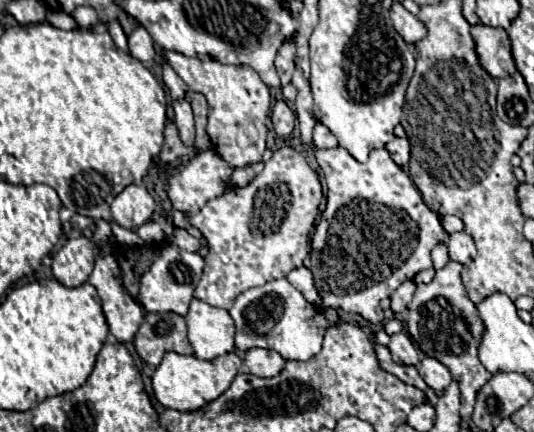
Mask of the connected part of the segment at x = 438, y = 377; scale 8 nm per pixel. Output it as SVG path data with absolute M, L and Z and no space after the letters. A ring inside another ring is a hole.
M426 356L426 358L420 362L418 372L420 372L420 376L424 378L424 382L426 382L436 394L442 394L442 392L448 388L448 384L452 382L450 370L448 370L444 364L440 364L436 358L428 358L428 356Z

